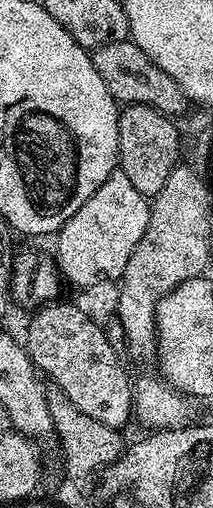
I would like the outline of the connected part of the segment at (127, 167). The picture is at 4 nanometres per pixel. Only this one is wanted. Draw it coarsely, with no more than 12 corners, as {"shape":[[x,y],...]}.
{"shape":[[126,105],[118,169],[154,198],[181,160],[173,118]]}

